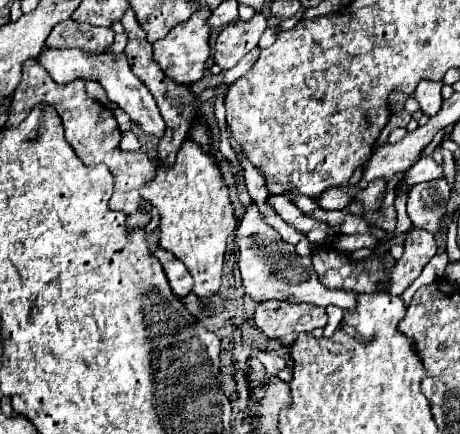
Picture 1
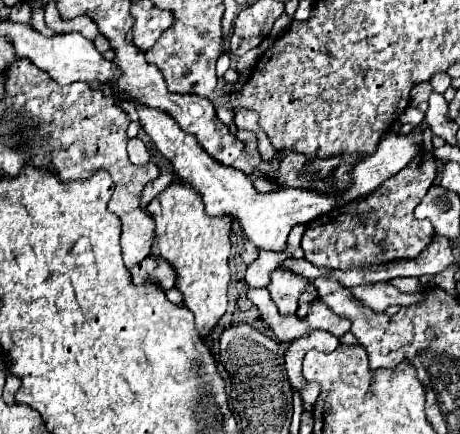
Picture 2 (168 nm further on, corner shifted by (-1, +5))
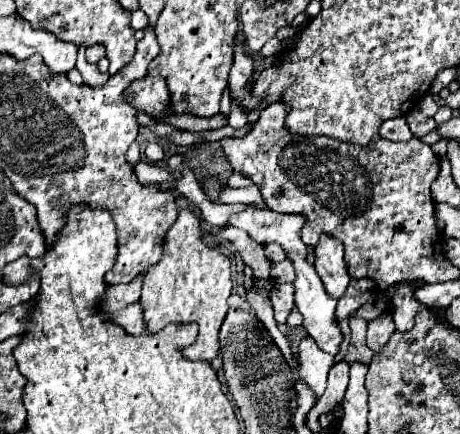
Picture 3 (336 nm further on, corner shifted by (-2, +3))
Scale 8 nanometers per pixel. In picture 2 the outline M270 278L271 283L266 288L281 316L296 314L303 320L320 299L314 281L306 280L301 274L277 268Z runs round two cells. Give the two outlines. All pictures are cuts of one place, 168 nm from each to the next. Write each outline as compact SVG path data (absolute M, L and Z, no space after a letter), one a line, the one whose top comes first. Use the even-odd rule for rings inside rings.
M277 268L271 272L271 283L266 287L281 316L296 314L299 295L306 280L301 274Z
M308 280L304 285L304 292L302 292L298 298L298 310L296 311L296 315L300 320L307 317L307 314L310 313L310 307L312 307L318 299L320 299L319 291L317 287L315 287L314 281Z

